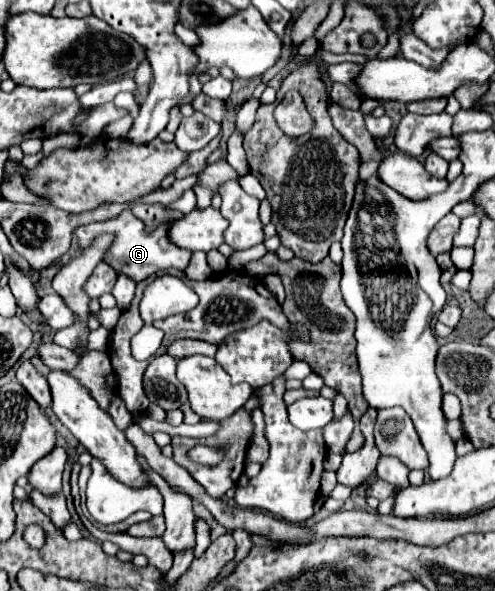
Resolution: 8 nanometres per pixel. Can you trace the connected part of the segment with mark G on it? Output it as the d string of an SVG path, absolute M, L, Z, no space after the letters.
M131 210L121 212L117 218L111 218L111 220L105 220L105 222L95 222L95 224L87 224L87 226L79 226L75 230L81 248L89 246L89 242L97 234L103 234L103 232L115 234L115 242L113 242L113 246L109 248L109 252L105 254L103 260L109 262L115 268L117 274L125 274L125 276L129 276L135 282L141 282L141 280L145 280L145 278L149 278L149 276L153 276L153 274L157 274L161 270L169 270L169 268L185 270L189 260L191 260L191 252L189 250L177 248L175 244L171 244L167 240L167 226L161 226L155 232L147 234L143 222Z

